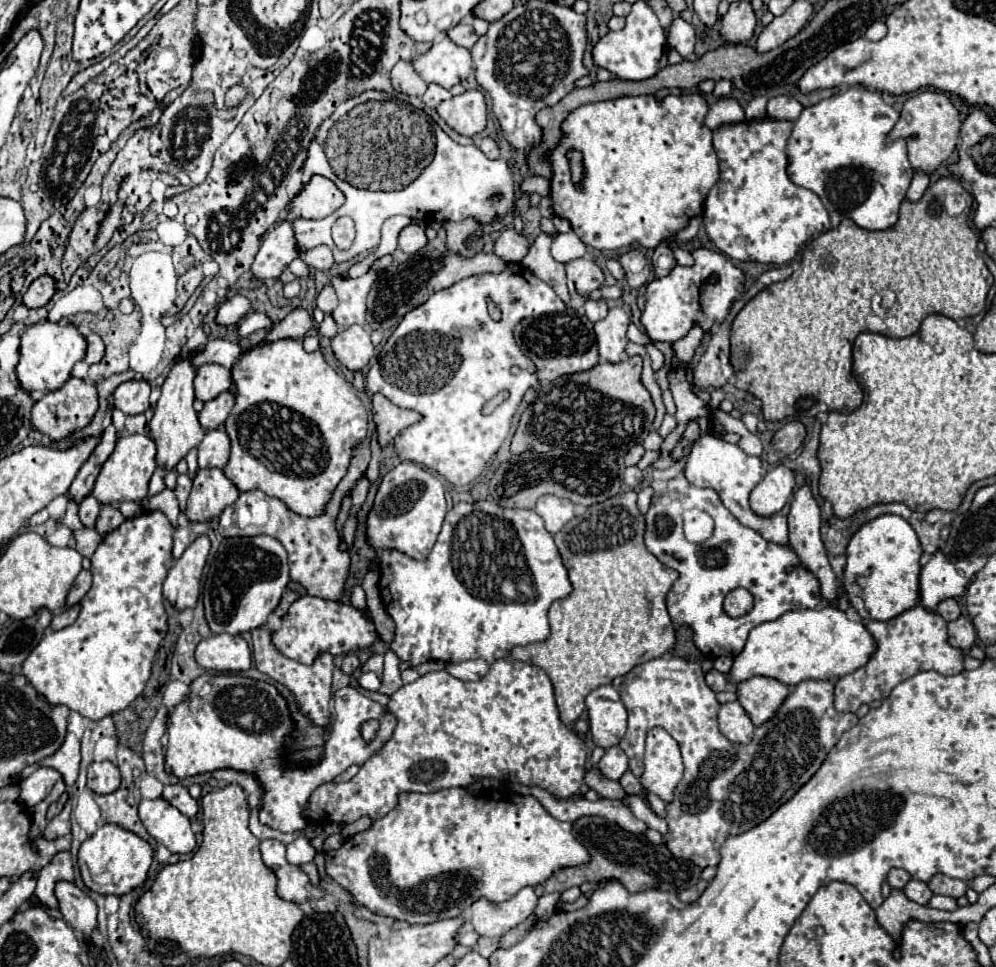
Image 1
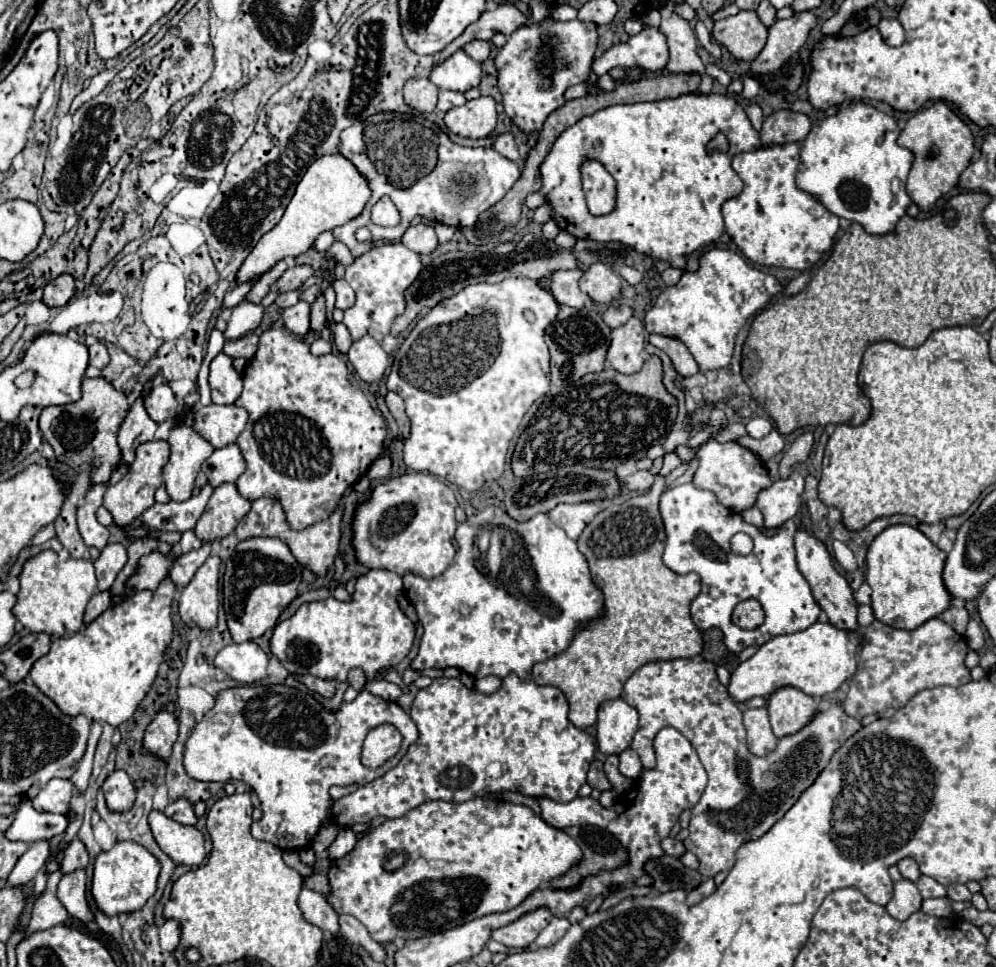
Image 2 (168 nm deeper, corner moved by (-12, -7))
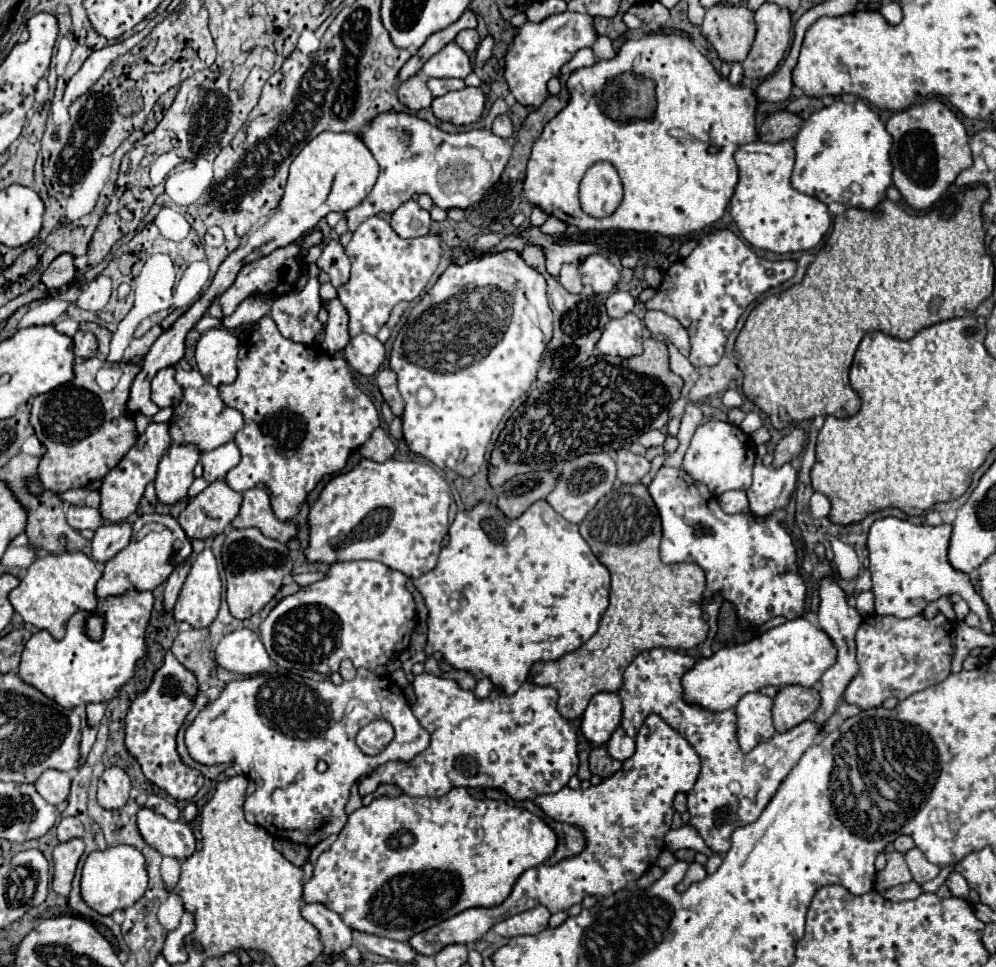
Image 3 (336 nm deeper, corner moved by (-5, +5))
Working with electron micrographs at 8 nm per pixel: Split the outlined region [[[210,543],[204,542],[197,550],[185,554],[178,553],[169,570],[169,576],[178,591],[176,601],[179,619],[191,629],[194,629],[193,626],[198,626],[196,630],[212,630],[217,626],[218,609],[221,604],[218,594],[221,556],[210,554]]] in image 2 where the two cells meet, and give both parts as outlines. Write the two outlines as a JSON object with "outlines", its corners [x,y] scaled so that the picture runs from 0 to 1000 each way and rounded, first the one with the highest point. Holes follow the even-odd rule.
{"outlines":[[[[205,560],[198,569],[193,569],[186,573],[179,572],[173,587],[170,589],[170,596],[175,601],[179,612],[191,603],[199,587],[211,576],[211,562]]],[[[221,573],[211,574],[205,583],[178,614],[180,640],[192,650],[213,651],[218,647],[220,618]]]]}

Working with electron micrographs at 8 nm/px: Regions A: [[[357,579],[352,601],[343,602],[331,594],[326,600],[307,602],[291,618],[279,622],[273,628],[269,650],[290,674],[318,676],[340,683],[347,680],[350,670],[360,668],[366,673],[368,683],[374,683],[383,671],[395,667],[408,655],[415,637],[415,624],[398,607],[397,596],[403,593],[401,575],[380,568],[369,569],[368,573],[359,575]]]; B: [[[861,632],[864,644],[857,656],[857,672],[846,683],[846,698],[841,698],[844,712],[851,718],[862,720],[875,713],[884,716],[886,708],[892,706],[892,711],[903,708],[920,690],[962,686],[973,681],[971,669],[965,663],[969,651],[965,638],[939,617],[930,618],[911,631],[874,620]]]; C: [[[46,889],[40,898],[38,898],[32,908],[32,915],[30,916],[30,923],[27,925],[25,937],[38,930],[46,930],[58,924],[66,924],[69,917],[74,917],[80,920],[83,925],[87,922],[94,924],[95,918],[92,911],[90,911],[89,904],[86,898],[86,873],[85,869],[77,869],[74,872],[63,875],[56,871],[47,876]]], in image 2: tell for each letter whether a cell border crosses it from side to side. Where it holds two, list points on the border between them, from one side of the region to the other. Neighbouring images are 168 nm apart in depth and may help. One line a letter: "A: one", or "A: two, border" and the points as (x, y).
A: one
B: one
C: two, border (63, 875), (57, 883), (56, 897), (69, 916)

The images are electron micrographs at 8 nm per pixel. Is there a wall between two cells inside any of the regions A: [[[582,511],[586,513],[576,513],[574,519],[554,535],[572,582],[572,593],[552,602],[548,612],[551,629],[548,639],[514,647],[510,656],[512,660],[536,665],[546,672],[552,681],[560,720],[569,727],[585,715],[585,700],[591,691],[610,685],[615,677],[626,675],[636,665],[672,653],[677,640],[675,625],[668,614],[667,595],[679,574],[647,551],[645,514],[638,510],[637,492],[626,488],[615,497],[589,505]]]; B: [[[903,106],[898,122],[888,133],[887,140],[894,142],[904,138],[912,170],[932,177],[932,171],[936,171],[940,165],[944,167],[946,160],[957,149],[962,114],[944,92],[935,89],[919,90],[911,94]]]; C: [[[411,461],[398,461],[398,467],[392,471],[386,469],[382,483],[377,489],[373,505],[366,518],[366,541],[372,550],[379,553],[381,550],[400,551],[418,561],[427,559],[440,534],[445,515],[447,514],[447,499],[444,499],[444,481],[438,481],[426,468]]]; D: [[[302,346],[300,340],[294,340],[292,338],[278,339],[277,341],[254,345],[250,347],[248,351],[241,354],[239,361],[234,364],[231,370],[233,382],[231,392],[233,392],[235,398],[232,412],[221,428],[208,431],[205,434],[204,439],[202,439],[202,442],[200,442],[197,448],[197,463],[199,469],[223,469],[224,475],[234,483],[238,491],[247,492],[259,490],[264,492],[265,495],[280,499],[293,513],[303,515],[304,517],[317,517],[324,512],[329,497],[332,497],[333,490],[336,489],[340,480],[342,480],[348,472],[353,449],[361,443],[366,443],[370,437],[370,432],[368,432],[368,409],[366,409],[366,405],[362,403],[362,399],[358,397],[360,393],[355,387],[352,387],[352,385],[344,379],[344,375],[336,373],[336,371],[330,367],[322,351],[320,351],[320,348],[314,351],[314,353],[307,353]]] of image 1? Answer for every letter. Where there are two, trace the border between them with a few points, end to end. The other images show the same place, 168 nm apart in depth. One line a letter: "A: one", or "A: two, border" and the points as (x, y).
A: one
B: one
C: one
D: two, border (222, 426), (230, 444), (229, 457), (223, 470)

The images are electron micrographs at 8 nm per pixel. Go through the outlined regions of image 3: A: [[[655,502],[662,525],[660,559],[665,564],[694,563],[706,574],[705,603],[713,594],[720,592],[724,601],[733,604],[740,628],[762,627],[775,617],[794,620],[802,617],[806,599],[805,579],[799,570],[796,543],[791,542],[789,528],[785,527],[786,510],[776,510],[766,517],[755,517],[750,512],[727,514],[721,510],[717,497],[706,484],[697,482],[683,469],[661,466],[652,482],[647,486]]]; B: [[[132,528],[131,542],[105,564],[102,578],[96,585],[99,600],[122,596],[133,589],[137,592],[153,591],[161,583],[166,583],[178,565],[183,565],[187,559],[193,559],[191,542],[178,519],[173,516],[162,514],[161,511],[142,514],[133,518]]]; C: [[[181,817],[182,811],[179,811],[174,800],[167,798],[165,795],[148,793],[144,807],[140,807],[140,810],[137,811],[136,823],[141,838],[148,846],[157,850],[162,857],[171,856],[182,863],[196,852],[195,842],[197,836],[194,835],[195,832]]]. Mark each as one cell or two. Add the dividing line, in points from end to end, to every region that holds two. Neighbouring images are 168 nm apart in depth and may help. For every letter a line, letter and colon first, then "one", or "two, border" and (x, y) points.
A: one
B: one
C: two, border (144, 807), (146, 806), (168, 819), (180, 819)

